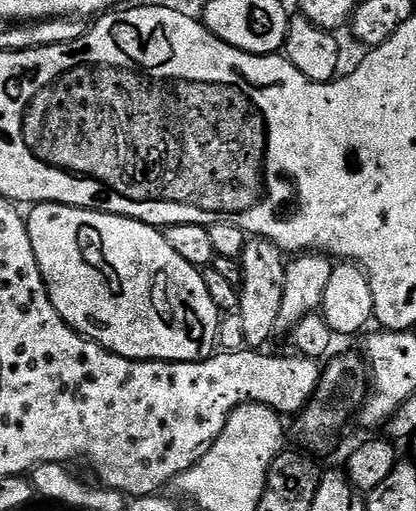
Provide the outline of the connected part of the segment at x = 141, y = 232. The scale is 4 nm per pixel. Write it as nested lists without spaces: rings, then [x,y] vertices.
[[[36,204],[29,209],[25,217],[28,238],[32,238],[32,250],[36,254],[36,262],[40,266],[40,274],[46,283],[52,306],[76,331],[87,340],[95,340],[101,348],[106,348],[118,356],[129,360],[170,360],[174,364],[191,364],[197,360],[207,360],[215,355],[214,343],[218,340],[218,304],[206,285],[203,273],[192,267],[172,246],[168,246],[165,235],[152,224],[145,224],[127,216],[113,216],[107,212],[93,212],[91,208],[73,208],[67,204]]]

